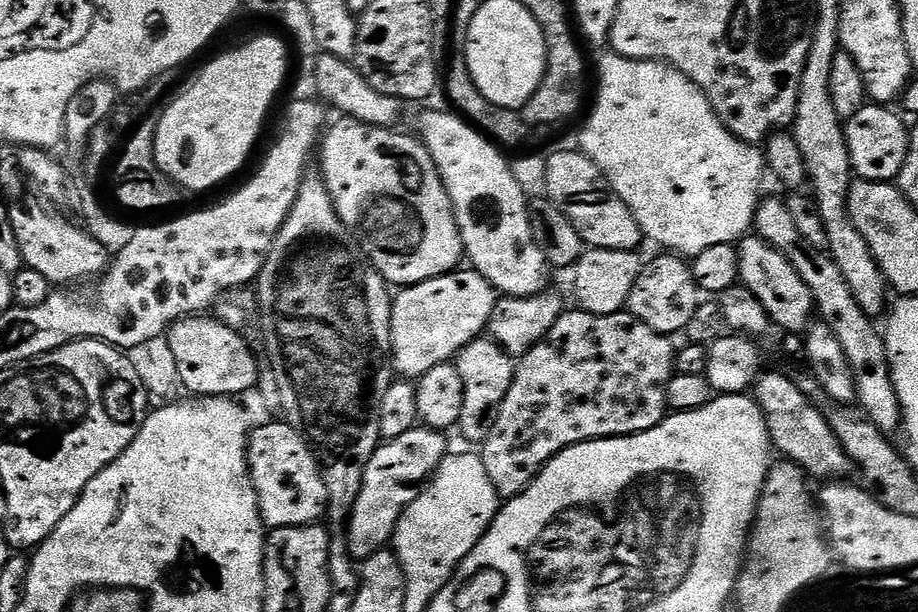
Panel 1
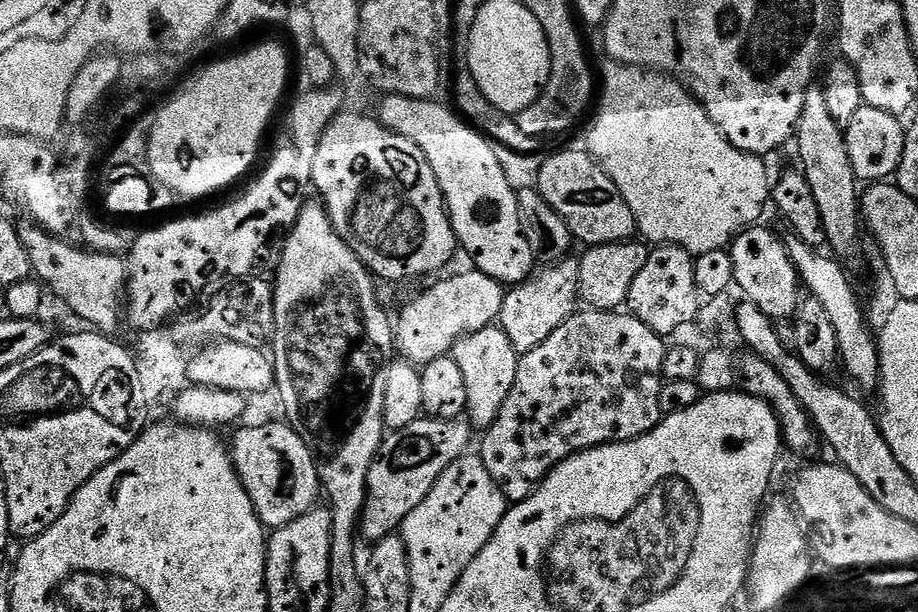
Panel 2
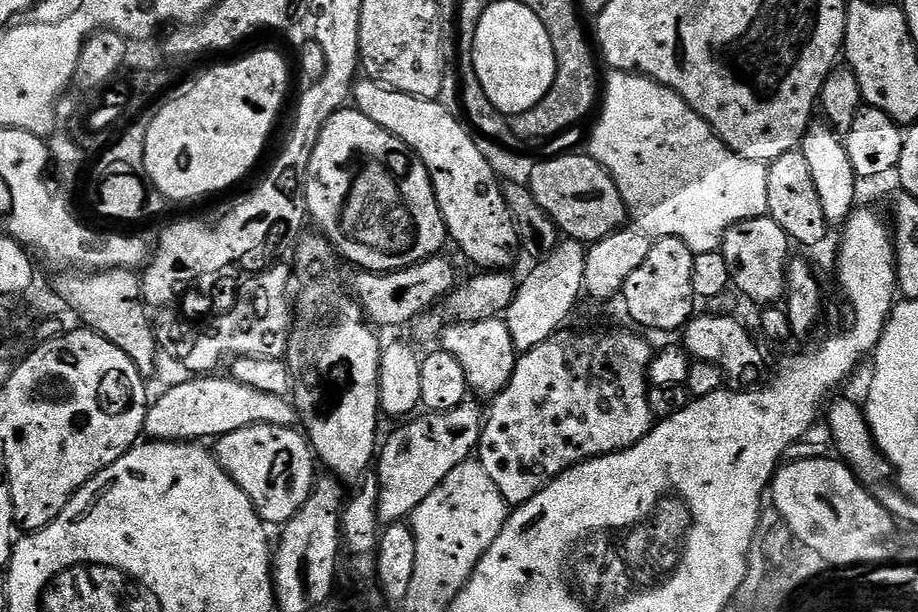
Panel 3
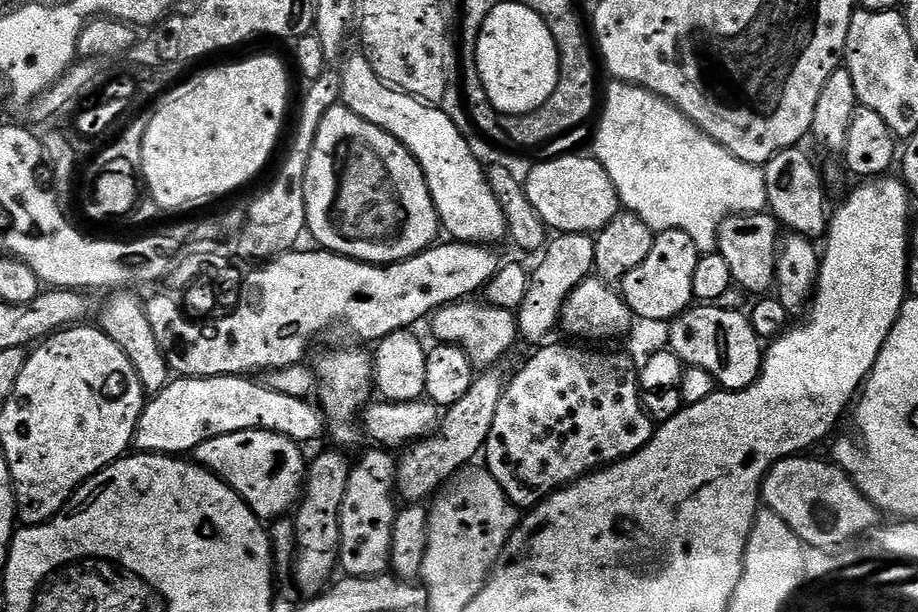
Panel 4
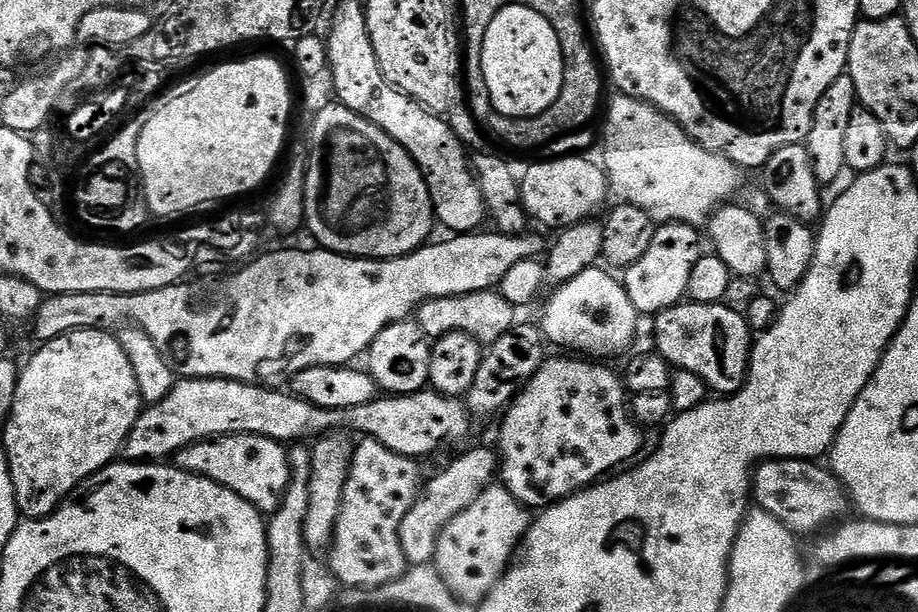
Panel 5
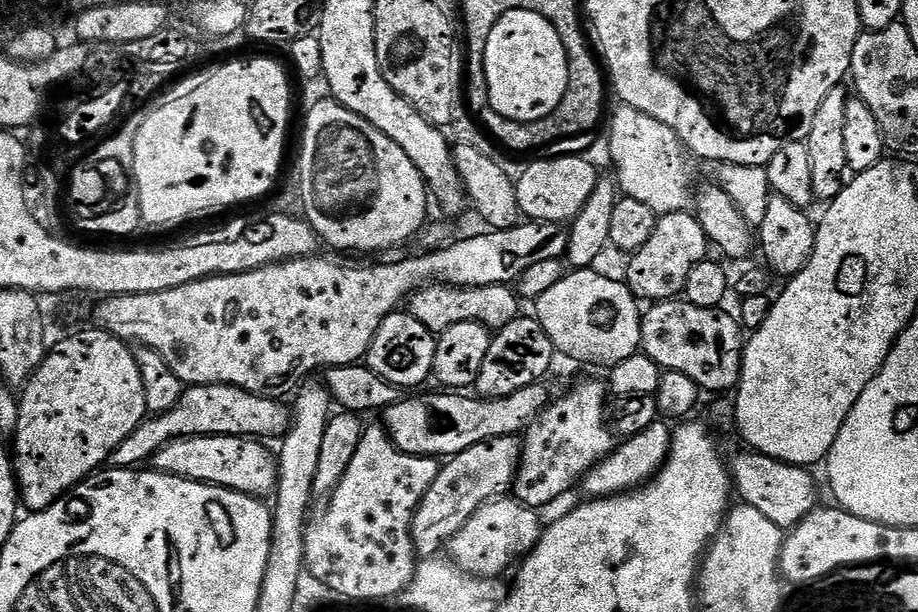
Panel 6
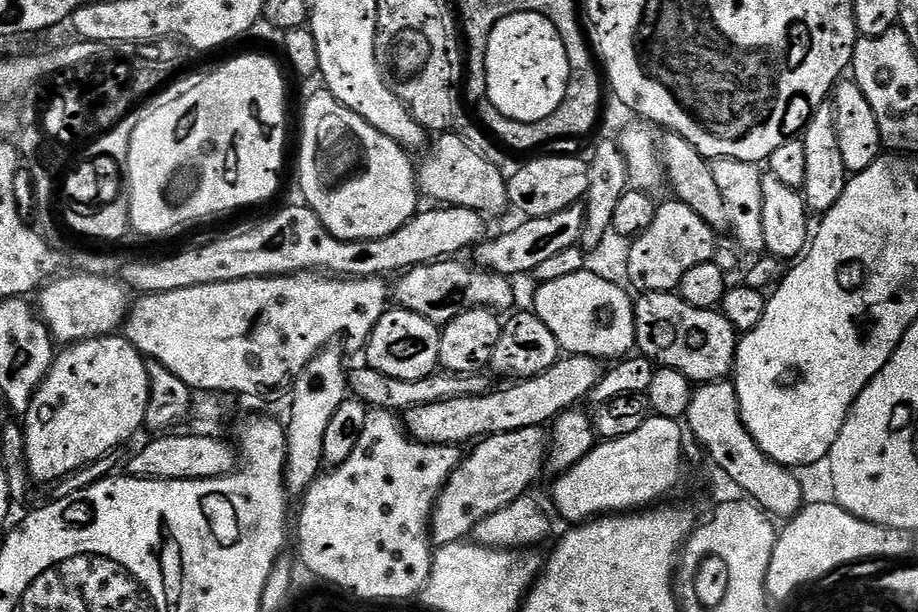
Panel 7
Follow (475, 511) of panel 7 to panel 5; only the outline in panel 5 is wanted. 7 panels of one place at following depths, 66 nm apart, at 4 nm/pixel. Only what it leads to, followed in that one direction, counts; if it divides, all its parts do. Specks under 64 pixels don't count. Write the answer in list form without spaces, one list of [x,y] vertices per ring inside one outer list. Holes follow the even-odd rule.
[[[472,448],[465,456],[452,460],[432,481],[427,481],[426,487],[417,496],[414,506],[410,506],[410,514],[402,518],[400,527],[400,541],[402,542],[402,554],[406,554],[409,565],[432,564],[436,554],[436,543],[442,534],[442,530],[449,522],[482,490],[493,483],[498,472],[498,456],[495,451],[488,448]]]

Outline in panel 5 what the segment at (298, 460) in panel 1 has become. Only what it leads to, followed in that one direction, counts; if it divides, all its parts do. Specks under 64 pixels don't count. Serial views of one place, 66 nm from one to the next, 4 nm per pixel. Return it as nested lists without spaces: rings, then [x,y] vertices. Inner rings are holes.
[[[218,436],[186,446],[176,453],[174,464],[183,472],[205,476],[215,484],[229,488],[234,494],[253,504],[261,514],[271,514],[278,510],[292,477],[288,453],[289,449],[279,440],[265,436]]]

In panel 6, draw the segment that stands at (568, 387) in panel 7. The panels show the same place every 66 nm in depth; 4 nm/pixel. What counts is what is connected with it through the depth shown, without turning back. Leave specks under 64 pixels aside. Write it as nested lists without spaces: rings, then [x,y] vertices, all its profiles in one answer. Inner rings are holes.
[[[542,382],[531,384],[522,390],[515,391],[512,395],[498,399],[477,397],[454,390],[436,390],[436,393],[426,396],[416,396],[420,394],[414,394],[411,395],[414,397],[403,397],[397,403],[386,408],[382,414],[382,418],[384,418],[382,422],[400,452],[414,454],[415,456],[447,458],[456,456],[462,450],[469,449],[470,446],[487,443],[494,437],[519,435],[550,402],[550,395],[548,396],[548,390],[545,386],[546,384]]]

